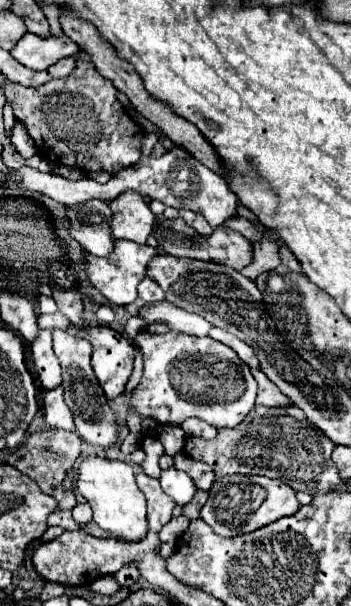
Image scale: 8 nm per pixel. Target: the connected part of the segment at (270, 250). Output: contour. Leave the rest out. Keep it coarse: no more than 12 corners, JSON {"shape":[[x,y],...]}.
{"shape":[[268,237],[254,245],[254,261],[240,273],[254,281],[280,265]]}

